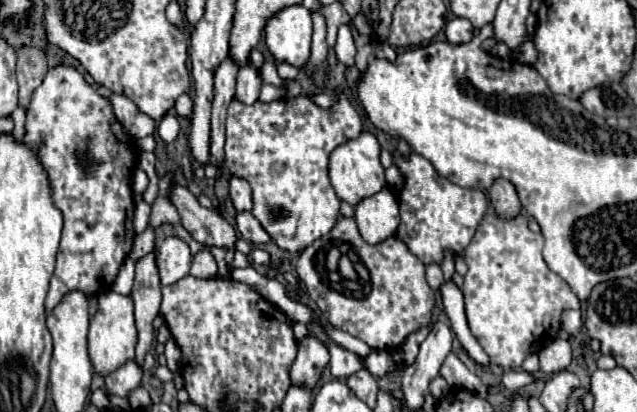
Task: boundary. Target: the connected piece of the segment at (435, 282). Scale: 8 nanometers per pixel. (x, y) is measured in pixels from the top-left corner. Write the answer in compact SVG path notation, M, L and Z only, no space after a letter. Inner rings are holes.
M429 264L427 266L427 284L433 288L433 290L439 290L439 286L443 284L443 272L437 264Z

